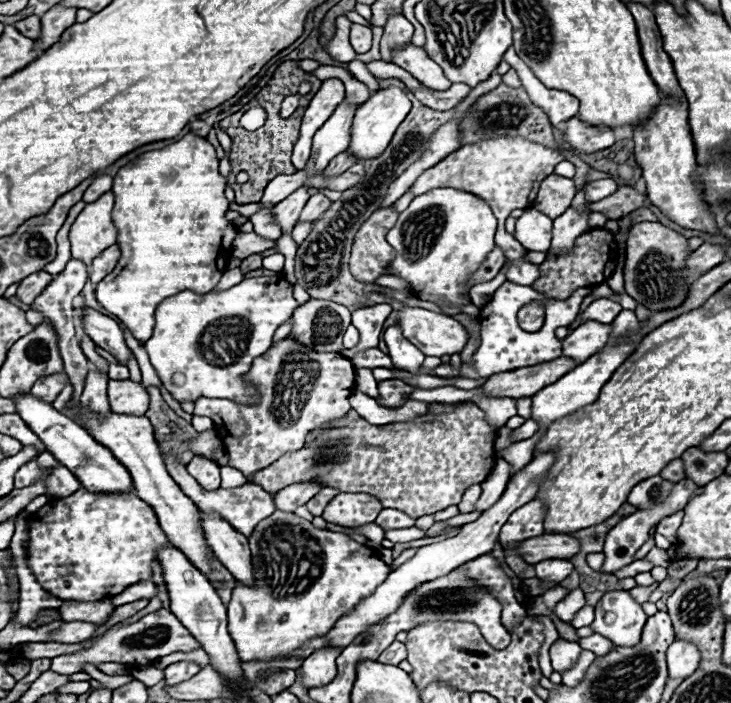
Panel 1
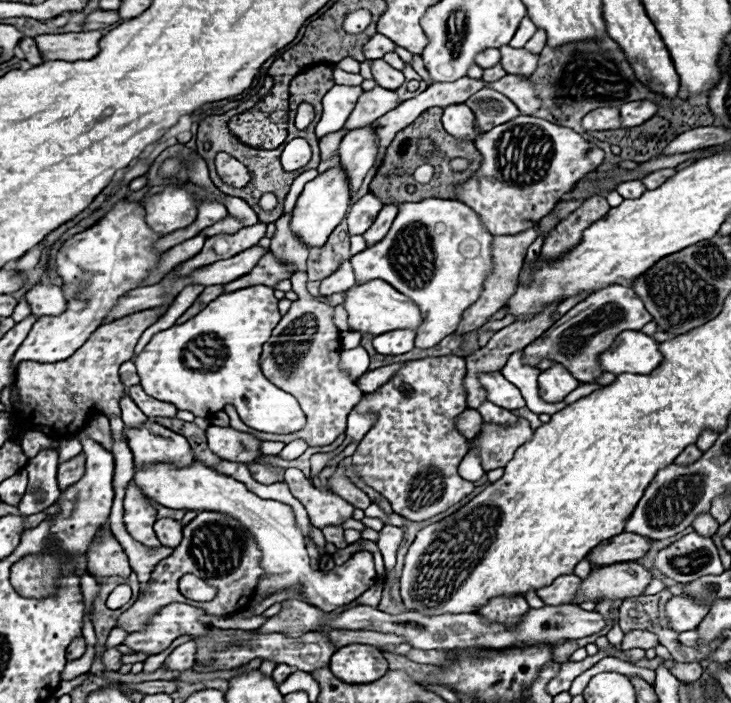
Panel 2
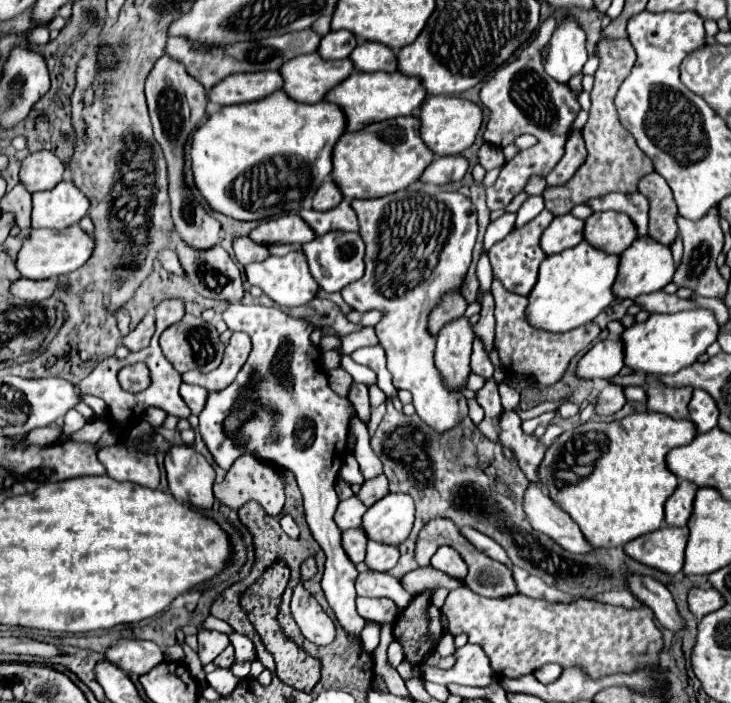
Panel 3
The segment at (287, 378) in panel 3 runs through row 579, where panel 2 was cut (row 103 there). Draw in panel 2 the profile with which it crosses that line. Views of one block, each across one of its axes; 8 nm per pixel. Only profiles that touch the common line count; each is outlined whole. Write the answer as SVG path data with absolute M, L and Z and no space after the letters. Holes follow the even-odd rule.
M334 86L322 100L324 112L320 122L316 124L316 138L332 134L344 126L350 112L354 110L358 98L362 96L360 86Z

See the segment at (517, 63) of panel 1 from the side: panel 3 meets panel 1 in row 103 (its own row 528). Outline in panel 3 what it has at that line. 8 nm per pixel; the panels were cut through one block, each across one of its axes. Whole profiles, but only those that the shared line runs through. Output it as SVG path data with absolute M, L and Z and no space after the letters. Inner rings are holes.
M532 482L524 494L524 514L536 532L552 538L568 552L588 552L592 546L584 540L578 524Z

